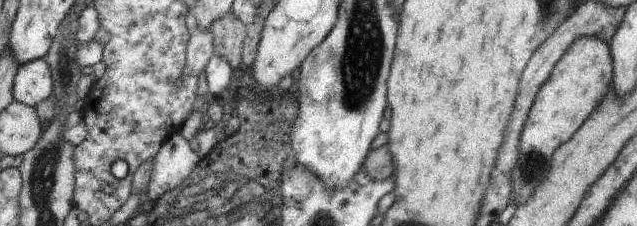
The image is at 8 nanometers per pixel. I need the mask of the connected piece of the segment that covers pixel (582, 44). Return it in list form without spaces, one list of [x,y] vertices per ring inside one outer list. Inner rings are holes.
[[[584,37],[576,39],[569,46],[567,53],[555,64],[549,79],[540,87],[535,103],[531,106],[523,126],[516,164],[510,173],[512,190],[509,206],[515,203],[514,208],[517,209],[524,203],[527,203],[527,200],[539,187],[539,184],[542,184],[547,179],[555,151],[573,137],[573,134],[605,99],[612,83],[612,63],[613,60],[608,43],[601,41],[599,38]]]

